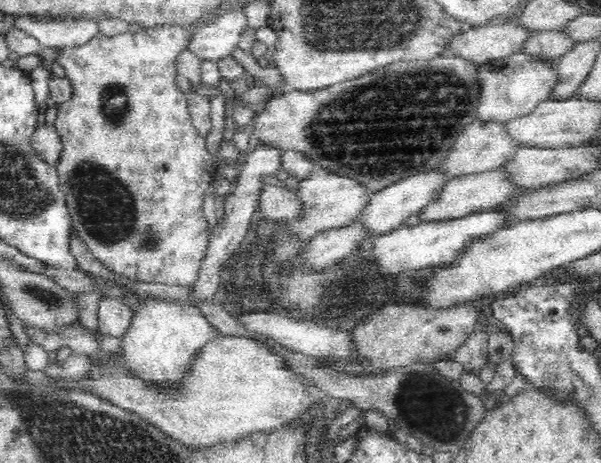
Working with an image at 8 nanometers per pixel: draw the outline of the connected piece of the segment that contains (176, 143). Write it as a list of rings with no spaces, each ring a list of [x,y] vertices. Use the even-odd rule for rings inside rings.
[[[175,23],[156,25],[156,27],[140,29],[136,32],[127,30],[120,34],[114,33],[113,37],[107,37],[98,31],[90,41],[76,47],[62,48],[58,54],[58,64],[66,71],[66,78],[70,80],[73,87],[71,98],[66,103],[58,105],[54,123],[63,141],[62,155],[57,163],[57,170],[73,229],[76,236],[86,244],[86,248],[100,263],[132,281],[163,283],[164,285],[194,285],[194,281],[198,279],[200,263],[202,263],[208,243],[208,221],[203,213],[202,203],[206,190],[212,185],[210,174],[215,171],[216,164],[207,148],[206,139],[198,135],[194,124],[190,121],[188,103],[178,101],[184,93],[176,84],[178,76],[175,61],[178,53],[186,49],[188,35],[190,32],[185,26]]]

